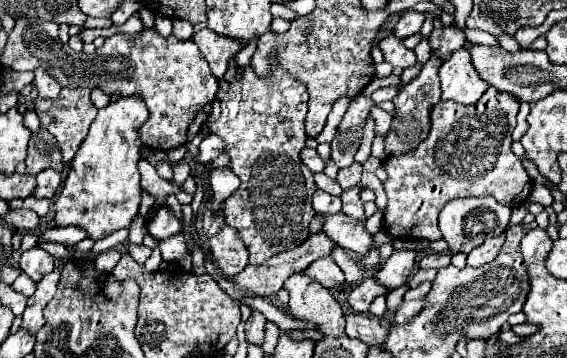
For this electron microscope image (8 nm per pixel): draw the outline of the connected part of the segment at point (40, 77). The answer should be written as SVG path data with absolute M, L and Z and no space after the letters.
M37 67L33 73L35 73L35 85L37 85L39 97L45 97L45 99L49 97L49 99L53 99L55 95L59 95L61 85L55 83L55 79L53 79L47 71L43 71L43 69Z

